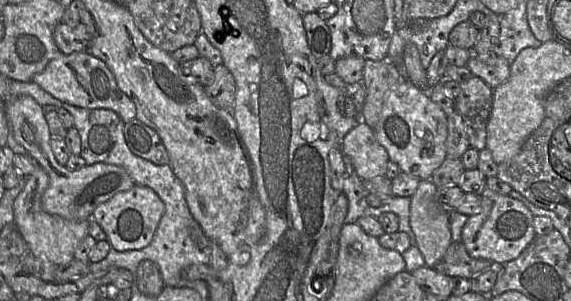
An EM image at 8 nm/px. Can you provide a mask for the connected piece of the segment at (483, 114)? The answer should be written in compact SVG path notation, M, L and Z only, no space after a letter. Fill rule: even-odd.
M476 76L459 85L461 91L455 98L455 110L464 121L470 147L480 151L486 148L487 124L494 89Z

